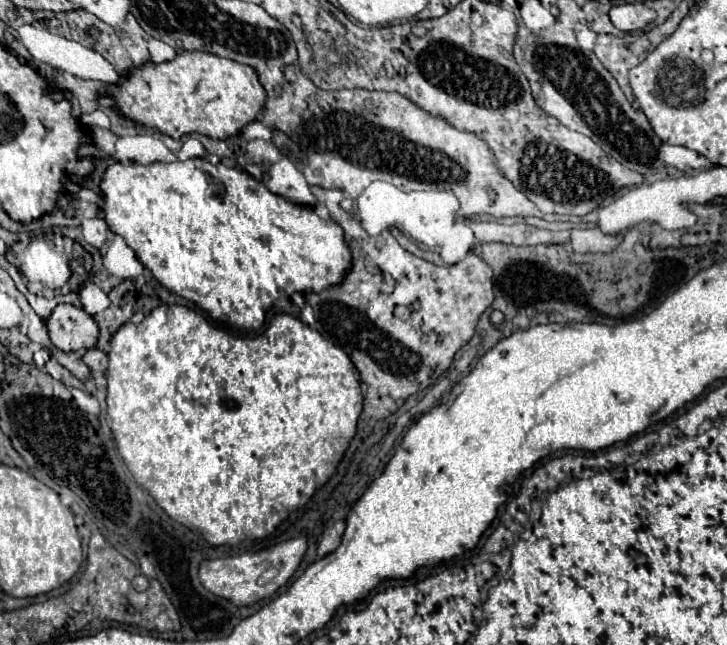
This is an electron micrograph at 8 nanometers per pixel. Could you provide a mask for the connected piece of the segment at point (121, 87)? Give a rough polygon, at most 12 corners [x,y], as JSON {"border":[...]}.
{"border":[[204,51],[104,91],[172,139],[234,137],[262,113],[252,67]]}

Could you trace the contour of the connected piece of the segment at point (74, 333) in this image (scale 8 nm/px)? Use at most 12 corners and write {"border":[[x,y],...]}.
{"border":[[56,305],[46,319],[62,351],[92,349],[98,325],[80,307]]}

